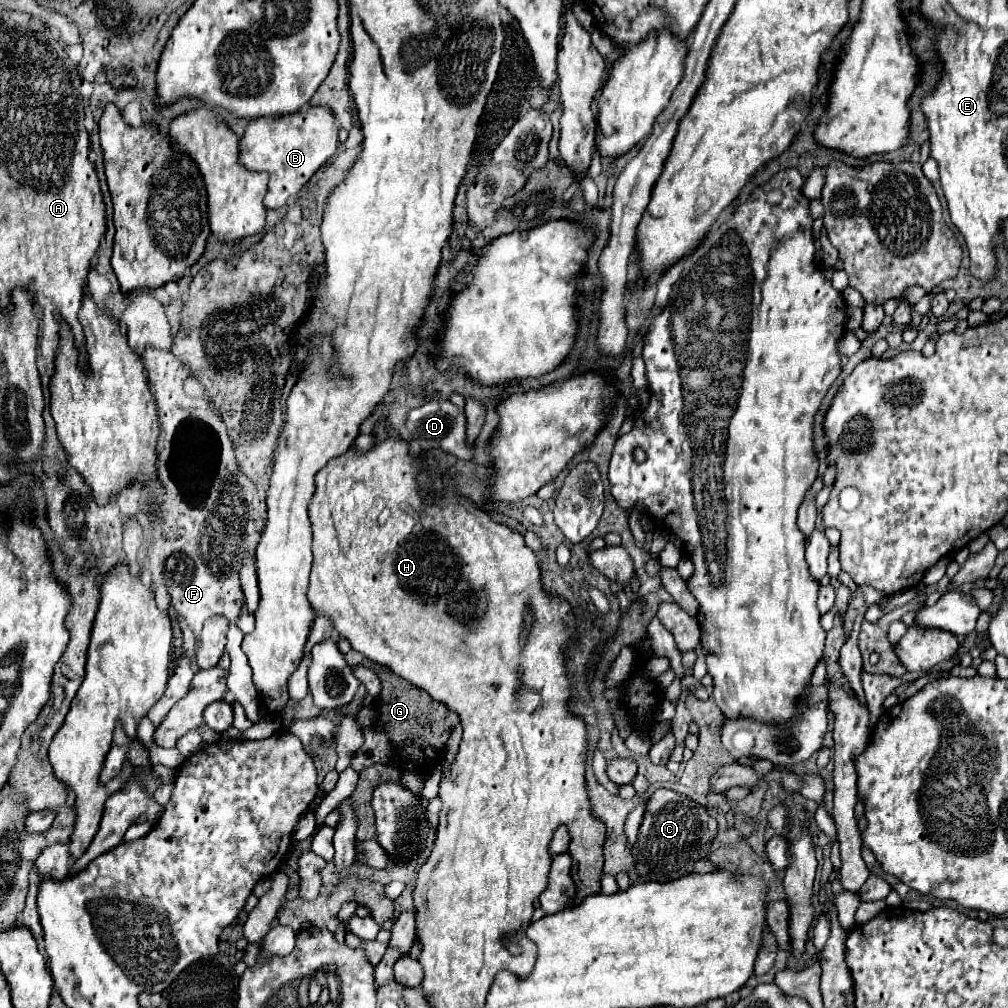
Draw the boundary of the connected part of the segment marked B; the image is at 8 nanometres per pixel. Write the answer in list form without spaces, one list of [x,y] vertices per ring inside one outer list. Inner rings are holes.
[[[310,105],[306,111],[288,113],[282,117],[260,117],[248,123],[240,141],[240,161],[254,171],[268,171],[270,183],[264,197],[266,209],[280,209],[296,195],[308,179],[322,167],[338,149],[336,117],[328,107]]]

